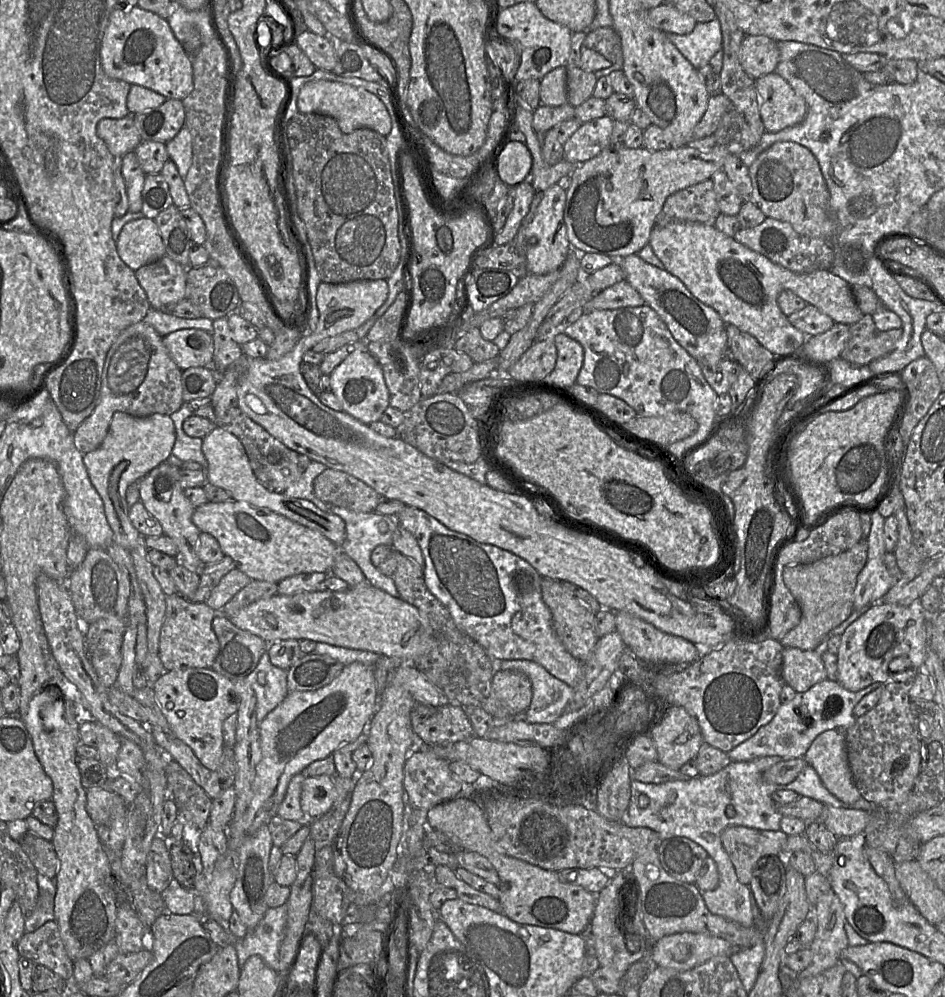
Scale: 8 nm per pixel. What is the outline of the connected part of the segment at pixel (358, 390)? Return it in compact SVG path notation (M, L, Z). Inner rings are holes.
M368 350L352 351L330 374L332 392L340 401L344 412L369 425L379 421L389 406L389 390L383 370Z

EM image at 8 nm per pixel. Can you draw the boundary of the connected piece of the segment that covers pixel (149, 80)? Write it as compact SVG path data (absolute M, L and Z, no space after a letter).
M138 5L131 10L114 10L108 21L101 46L101 64L107 76L151 89L167 99L183 100L193 90L193 68L189 55L175 37L166 19Z

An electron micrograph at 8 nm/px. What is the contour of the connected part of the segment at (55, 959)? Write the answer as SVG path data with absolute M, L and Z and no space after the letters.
M48 921L34 932L26 932L17 942L21 957L46 966L64 981L74 979L73 961L69 958L56 921Z

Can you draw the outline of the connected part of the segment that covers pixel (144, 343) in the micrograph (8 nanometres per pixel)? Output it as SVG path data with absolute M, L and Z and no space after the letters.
M144 321L121 332L109 349L102 373L100 396L96 407L74 432L74 443L85 455L96 450L105 439L115 412L144 418L153 414L170 416L183 404L182 371L171 358L163 338Z

